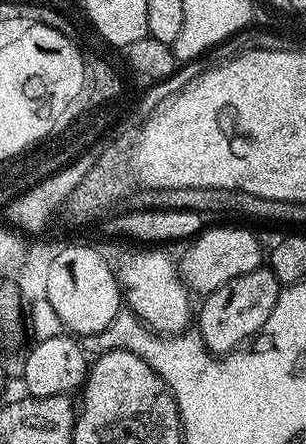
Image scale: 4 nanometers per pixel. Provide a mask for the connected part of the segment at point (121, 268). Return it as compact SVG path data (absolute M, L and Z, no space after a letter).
M135 247L114 266L115 275L119 278L122 300L126 308L134 313L148 330L160 335L178 335L188 328L193 321L193 305L183 278L179 275L176 262L159 247Z

